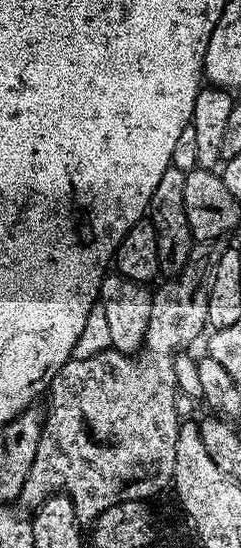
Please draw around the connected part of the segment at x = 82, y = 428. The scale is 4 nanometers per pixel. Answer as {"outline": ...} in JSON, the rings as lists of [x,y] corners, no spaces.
{"outline":[[[198,240],[195,241],[189,260],[184,264],[181,271],[176,276],[165,279],[162,287],[155,289],[152,294],[152,316],[148,316],[148,330],[142,341],[143,347],[134,354],[122,354],[113,348],[104,352],[96,352],[96,356],[88,356],[88,360],[76,360],[71,357],[69,362],[65,362],[56,372],[56,376],[50,382],[48,399],[50,398],[51,410],[44,414],[42,431],[40,432],[40,442],[36,447],[36,460],[32,460],[32,468],[28,472],[28,480],[24,480],[22,489],[21,505],[37,508],[46,498],[56,493],[64,493],[70,498],[75,506],[75,516],[82,524],[93,523],[95,518],[100,516],[108,508],[112,508],[117,502],[137,502],[139,500],[150,500],[157,490],[162,490],[171,485],[174,480],[174,469],[176,468],[176,440],[178,439],[178,428],[180,417],[178,418],[178,400],[180,393],[176,382],[175,369],[173,368],[173,358],[175,354],[183,353],[202,334],[202,329],[208,326],[208,296],[212,292],[212,276],[216,264],[220,260],[224,246],[218,240]]]}

